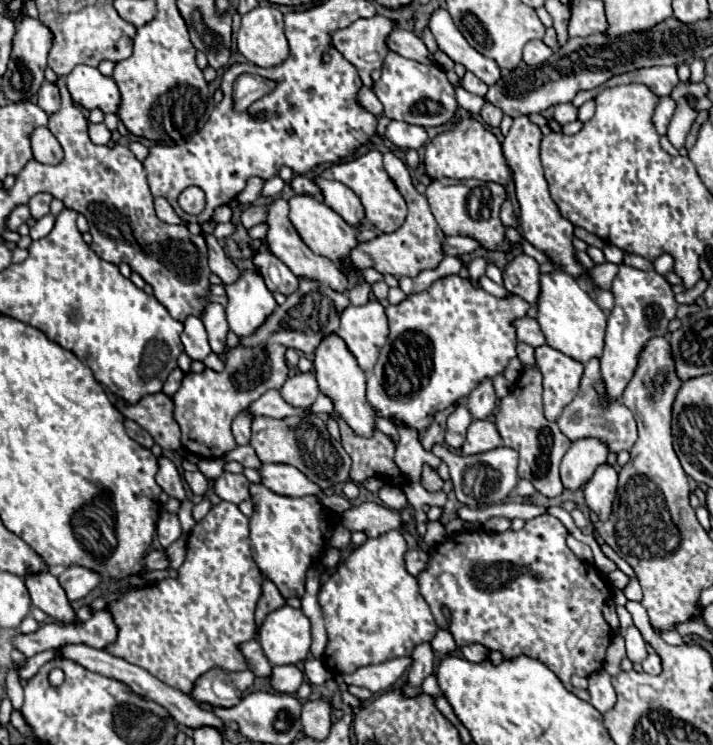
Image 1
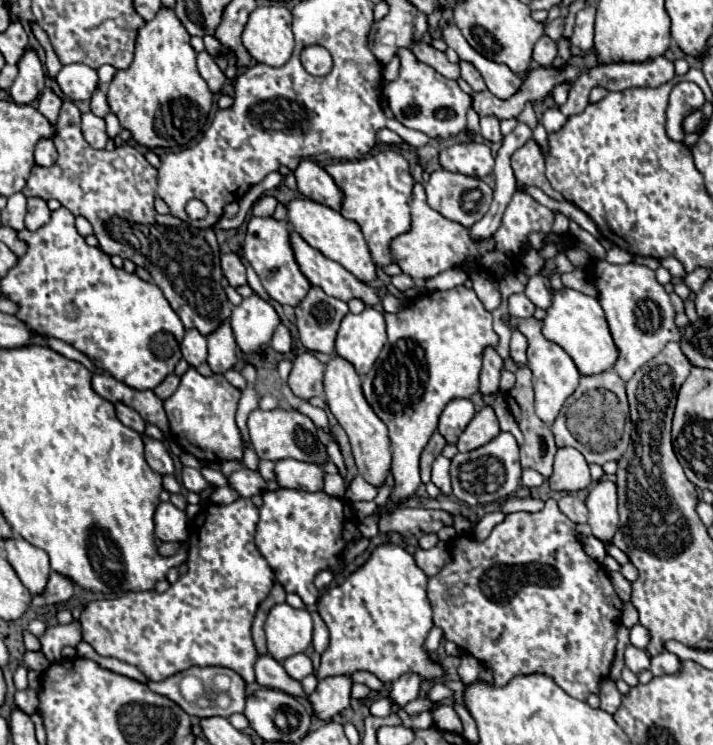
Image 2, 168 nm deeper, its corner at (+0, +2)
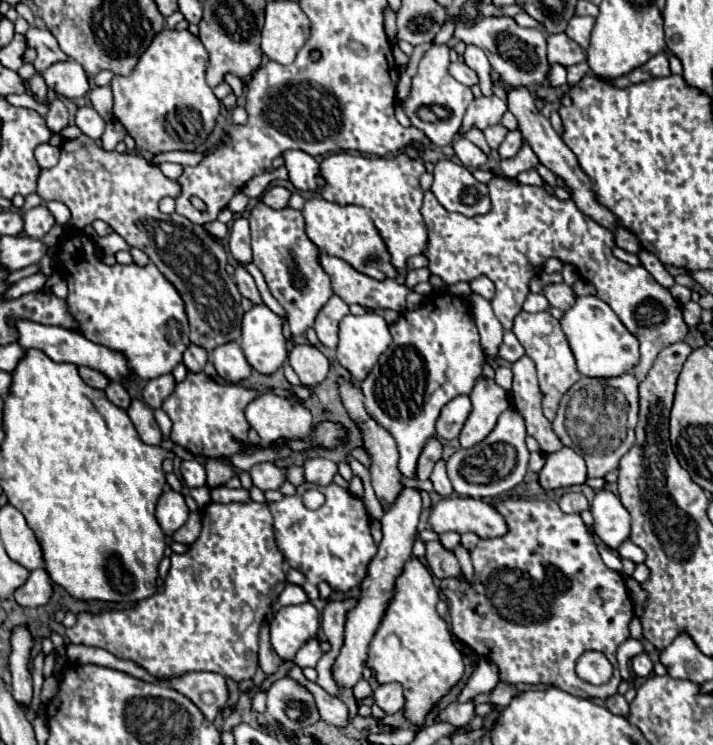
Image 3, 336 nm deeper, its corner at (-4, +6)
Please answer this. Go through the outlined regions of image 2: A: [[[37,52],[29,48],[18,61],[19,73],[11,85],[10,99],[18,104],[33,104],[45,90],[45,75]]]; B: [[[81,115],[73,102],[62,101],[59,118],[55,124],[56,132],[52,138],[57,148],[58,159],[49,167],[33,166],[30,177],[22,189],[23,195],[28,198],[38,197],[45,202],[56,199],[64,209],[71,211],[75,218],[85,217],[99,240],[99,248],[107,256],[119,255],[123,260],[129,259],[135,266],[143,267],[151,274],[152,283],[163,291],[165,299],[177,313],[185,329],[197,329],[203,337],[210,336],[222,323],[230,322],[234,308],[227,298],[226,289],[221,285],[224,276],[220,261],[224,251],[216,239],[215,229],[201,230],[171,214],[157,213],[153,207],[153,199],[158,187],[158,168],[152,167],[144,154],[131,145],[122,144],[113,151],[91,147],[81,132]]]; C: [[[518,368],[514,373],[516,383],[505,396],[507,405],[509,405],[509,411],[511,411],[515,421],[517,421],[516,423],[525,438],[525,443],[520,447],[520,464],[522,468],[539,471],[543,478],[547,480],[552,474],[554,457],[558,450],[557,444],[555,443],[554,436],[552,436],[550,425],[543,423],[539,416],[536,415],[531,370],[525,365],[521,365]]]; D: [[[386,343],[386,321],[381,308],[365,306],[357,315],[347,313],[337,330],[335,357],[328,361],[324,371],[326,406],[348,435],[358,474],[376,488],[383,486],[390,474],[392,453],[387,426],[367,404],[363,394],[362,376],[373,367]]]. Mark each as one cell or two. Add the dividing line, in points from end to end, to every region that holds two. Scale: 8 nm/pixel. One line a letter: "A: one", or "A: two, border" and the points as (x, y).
A: one
B: one
C: one
D: two, border (335, 355), (343, 358), (361, 376)

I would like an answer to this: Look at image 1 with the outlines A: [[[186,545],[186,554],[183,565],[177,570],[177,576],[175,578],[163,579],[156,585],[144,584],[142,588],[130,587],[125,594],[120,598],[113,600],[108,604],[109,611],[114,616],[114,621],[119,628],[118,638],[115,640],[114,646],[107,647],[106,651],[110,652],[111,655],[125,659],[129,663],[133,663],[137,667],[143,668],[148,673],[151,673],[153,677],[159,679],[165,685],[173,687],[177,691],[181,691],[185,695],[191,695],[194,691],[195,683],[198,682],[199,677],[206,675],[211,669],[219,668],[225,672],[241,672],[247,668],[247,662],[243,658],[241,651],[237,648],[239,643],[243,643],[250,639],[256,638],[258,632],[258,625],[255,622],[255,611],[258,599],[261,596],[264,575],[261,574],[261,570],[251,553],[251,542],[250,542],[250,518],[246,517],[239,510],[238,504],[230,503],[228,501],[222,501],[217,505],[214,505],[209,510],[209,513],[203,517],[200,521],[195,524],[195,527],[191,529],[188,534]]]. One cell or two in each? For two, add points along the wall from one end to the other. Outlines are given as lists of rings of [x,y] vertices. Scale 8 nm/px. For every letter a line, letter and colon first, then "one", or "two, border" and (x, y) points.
A: one

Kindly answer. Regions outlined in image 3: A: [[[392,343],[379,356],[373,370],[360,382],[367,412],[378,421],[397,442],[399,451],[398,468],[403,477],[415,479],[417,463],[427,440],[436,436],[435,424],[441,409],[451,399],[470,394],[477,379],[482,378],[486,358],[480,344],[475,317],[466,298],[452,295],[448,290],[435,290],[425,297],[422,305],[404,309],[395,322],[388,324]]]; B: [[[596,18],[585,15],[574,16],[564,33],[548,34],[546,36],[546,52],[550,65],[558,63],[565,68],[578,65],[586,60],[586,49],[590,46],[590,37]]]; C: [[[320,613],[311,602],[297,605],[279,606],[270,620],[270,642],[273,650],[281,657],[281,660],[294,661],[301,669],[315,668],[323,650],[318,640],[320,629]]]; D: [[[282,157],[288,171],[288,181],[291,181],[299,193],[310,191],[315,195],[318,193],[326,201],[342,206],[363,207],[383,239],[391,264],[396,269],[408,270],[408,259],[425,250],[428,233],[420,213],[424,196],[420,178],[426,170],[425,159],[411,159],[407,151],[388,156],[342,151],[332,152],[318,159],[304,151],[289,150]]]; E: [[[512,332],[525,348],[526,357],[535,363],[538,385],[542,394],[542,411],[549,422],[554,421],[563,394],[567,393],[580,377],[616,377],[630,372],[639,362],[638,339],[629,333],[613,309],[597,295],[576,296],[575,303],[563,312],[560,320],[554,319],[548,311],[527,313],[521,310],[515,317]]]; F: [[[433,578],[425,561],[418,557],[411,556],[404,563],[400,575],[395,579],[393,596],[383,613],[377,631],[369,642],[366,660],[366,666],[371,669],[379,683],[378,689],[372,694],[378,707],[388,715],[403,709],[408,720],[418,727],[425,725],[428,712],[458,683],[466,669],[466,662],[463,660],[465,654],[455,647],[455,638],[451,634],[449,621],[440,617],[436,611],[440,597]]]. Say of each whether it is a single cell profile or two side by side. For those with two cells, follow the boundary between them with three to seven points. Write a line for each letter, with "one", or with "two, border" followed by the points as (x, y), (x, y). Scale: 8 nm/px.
A: one
B: two, border (564, 31), (574, 40), (585, 50)
C: two, border (316, 637), (307, 640), (296, 651), (292, 660)
D: two, border (319, 159), (319, 172), (324, 180), (324, 184), (318, 193)
E: two, border (559, 320), (560, 329), (574, 357), (576, 368), (582, 375)
F: two, border (379, 684), (397, 681), (403, 687), (404, 709)

